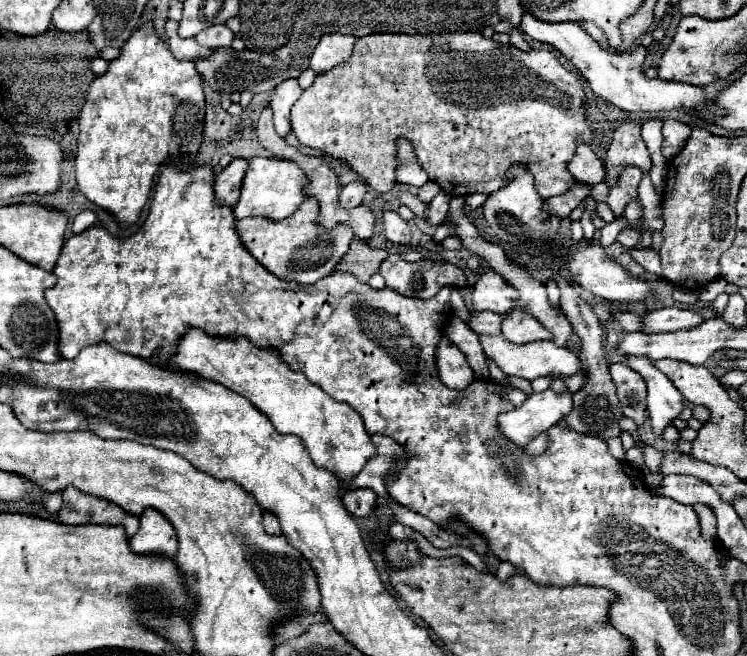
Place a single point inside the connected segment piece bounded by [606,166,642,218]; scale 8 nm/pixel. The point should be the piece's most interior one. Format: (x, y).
(626, 190)

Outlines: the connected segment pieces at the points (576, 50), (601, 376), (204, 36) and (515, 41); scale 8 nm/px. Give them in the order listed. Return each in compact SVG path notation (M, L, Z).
M524 12L524 16L522 16L520 30L536 42L544 42L544 44L550 44L552 48L556 48L564 58L568 58L576 66L576 70L586 78L588 86L592 88L592 92L598 98L618 106L620 110L650 112L650 114L684 112L694 118L702 118L704 112L724 114L712 98L704 96L702 88L698 88L698 86L690 86L690 84L682 84L682 82L668 82L668 80L660 80L660 78L654 78L654 80L646 78L642 65L648 49L641 45L634 52L628 52L628 54L626 52L612 54L612 52L604 50L592 36L588 36L576 22L560 22L560 24L542 22L528 12Z
M560 280L558 286L562 292L562 310L570 316L570 320L574 320L574 332L582 338L582 354L580 354L582 360L580 362L586 366L586 372L588 372L586 384L578 392L572 394L574 408L564 420L570 424L570 428L574 432L580 432L580 434L598 436L602 440L608 440L612 436L620 436L622 430L618 428L618 420L622 418L622 408L620 408L620 402L616 396L614 382L608 374L608 358L606 358L606 352L602 346L602 328L598 324L598 318L592 312L592 308L580 300L580 296L576 294L576 288L572 284L568 284L566 280Z
M214 24L210 28L204 28L198 36L196 36L196 42L200 46L206 46L206 48L230 48L234 40L234 34L228 30L228 26L224 24Z
M510 28L510 30L508 30L508 34L510 34L510 44L512 44L514 48L520 48L520 50L524 50L524 52L528 52L528 50L530 50L528 42L522 38L522 34L520 34L520 30L518 30L518 28Z

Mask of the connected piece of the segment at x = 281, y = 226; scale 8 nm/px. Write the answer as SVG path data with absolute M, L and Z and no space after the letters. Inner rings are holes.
M306 198L298 206L298 212L294 212L286 220L272 222L262 218L244 218L236 220L234 228L238 228L238 236L244 248L248 248L252 256L258 258L258 262L268 272L272 272L280 280L308 286L334 270L340 258L348 252L350 240L354 238L352 230L346 226L336 226L332 232L324 232L316 224L316 214L318 214L318 202L314 198Z

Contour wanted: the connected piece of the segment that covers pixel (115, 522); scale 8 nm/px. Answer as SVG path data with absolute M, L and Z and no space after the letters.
M68 486L62 492L62 498L64 498L64 506L58 514L58 520L62 524L124 526L128 538L132 538L134 532L138 530L138 516L130 516L130 512L124 512L122 508L110 504L108 500L94 498L72 486Z

